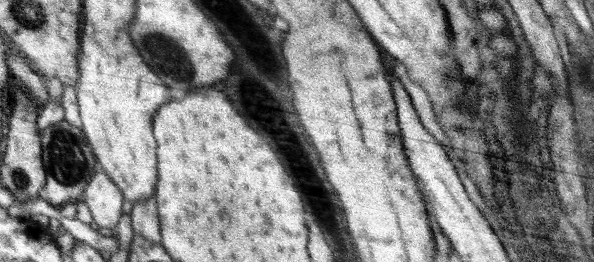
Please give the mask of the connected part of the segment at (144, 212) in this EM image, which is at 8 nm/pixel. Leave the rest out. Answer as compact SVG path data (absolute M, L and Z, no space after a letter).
M151 195L142 201L137 201L133 206L130 220L134 234L139 234L149 242L161 244L161 234L159 234L159 216L157 216L157 205L155 195Z

